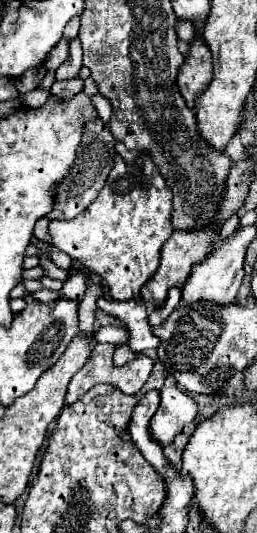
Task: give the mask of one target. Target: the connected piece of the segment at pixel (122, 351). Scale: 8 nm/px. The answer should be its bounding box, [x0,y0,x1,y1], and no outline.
[113,346,135,366]

